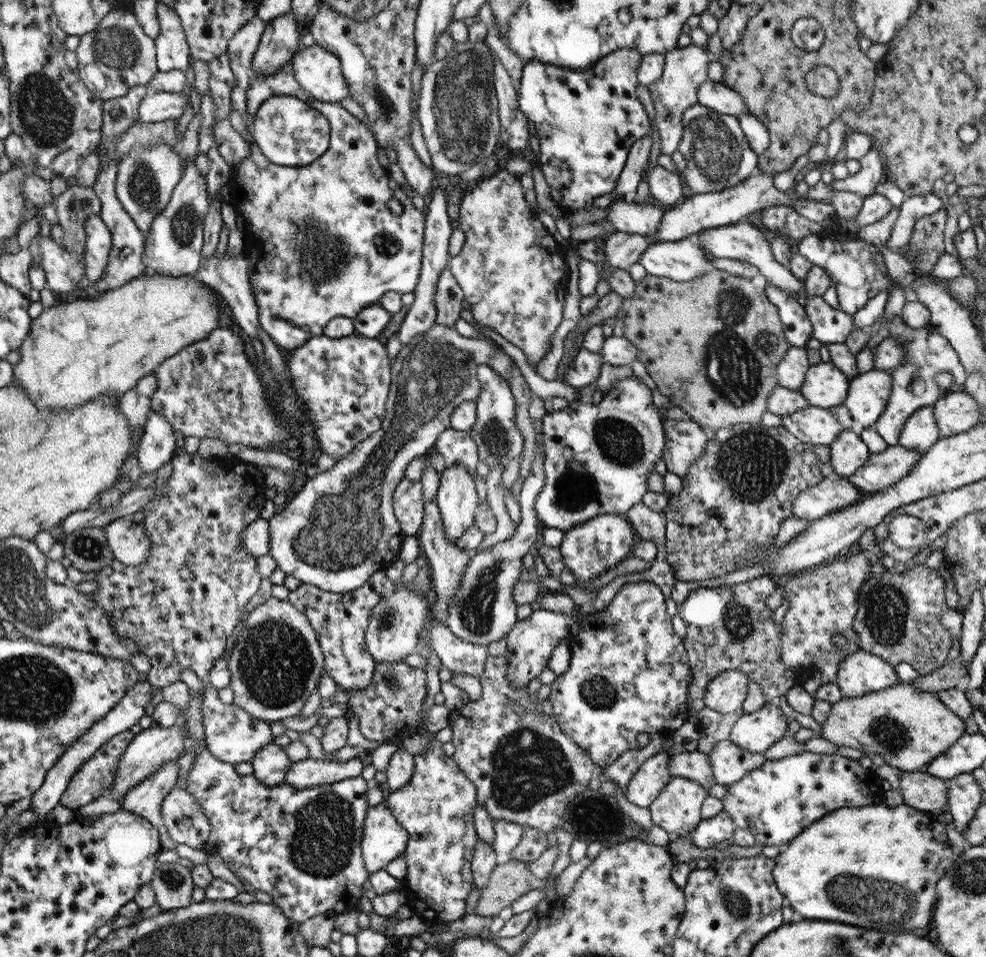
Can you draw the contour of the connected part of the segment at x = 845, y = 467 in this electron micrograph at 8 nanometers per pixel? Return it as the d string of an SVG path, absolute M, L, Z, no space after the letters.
M852 430L842 432L829 446L831 451L829 462L840 477L854 475L871 456L867 445Z

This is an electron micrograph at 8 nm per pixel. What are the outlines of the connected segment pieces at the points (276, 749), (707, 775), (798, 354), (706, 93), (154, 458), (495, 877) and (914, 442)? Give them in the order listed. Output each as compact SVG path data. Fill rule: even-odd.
M272 742L251 760L253 775L268 786L281 785L287 778L287 772L292 766L285 747Z
M700 751L683 752L670 756L668 770L672 777L679 776L694 780L706 790L716 784L708 755Z
M791 346L784 358L778 363L777 384L792 391L799 391L805 380L806 371L810 368L805 348Z
M708 79L698 88L698 103L730 116L738 116L748 111L740 94L722 82Z
M151 412L139 444L139 468L142 474L152 474L171 462L179 451L181 439L172 431L170 424Z
M510 860L494 868L488 883L481 889L474 915L494 918L522 895L539 889L544 889L544 880L536 878L529 871L528 864Z
M933 404L920 408L906 420L902 428L898 445L908 451L915 451L924 455L941 438L935 417Z

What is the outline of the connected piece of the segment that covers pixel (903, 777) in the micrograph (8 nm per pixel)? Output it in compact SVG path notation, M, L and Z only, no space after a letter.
M900 771L899 789L904 797L904 805L936 816L948 810L948 784L928 772Z

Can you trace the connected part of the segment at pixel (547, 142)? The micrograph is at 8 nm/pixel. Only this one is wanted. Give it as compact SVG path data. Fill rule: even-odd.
M616 50L598 58L588 70L576 71L554 64L544 64L540 60L530 60L524 64L518 100L520 110L530 122L534 122L539 140L540 152L536 162L546 177L552 198L564 211L593 210L593 200L614 190L632 144L644 136L651 136L652 121L644 105L636 94L639 84L637 65L642 56L636 50Z

